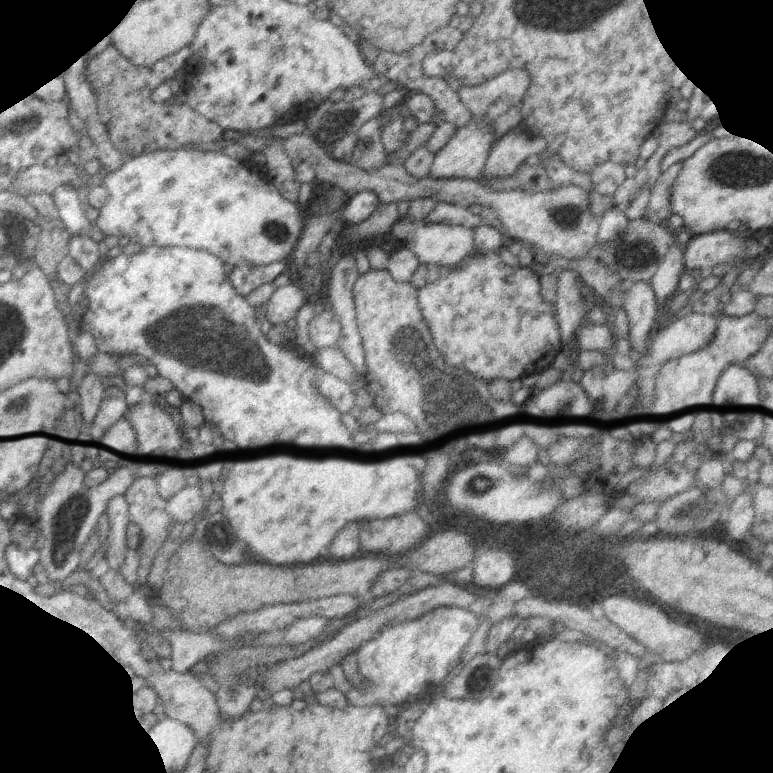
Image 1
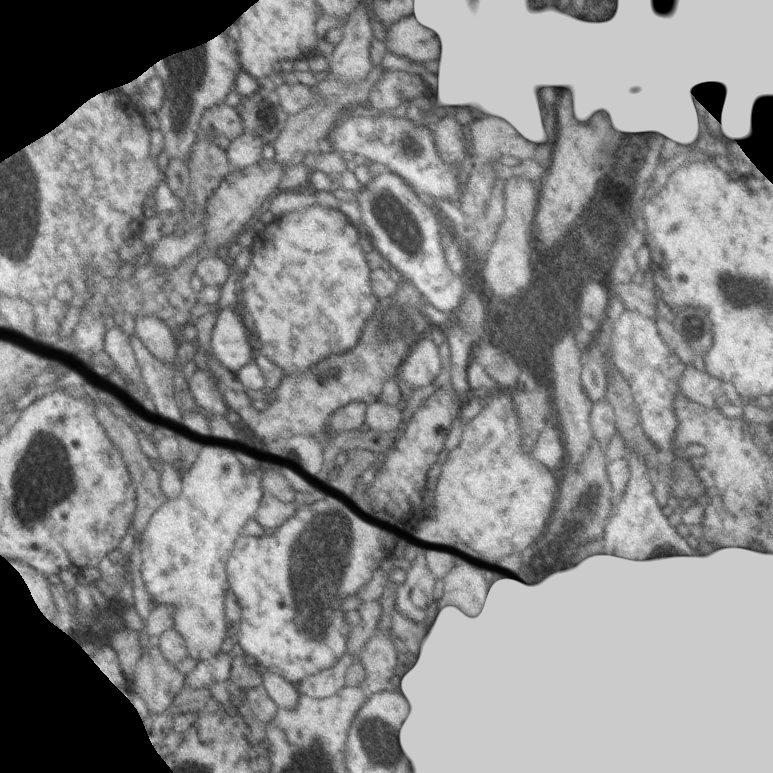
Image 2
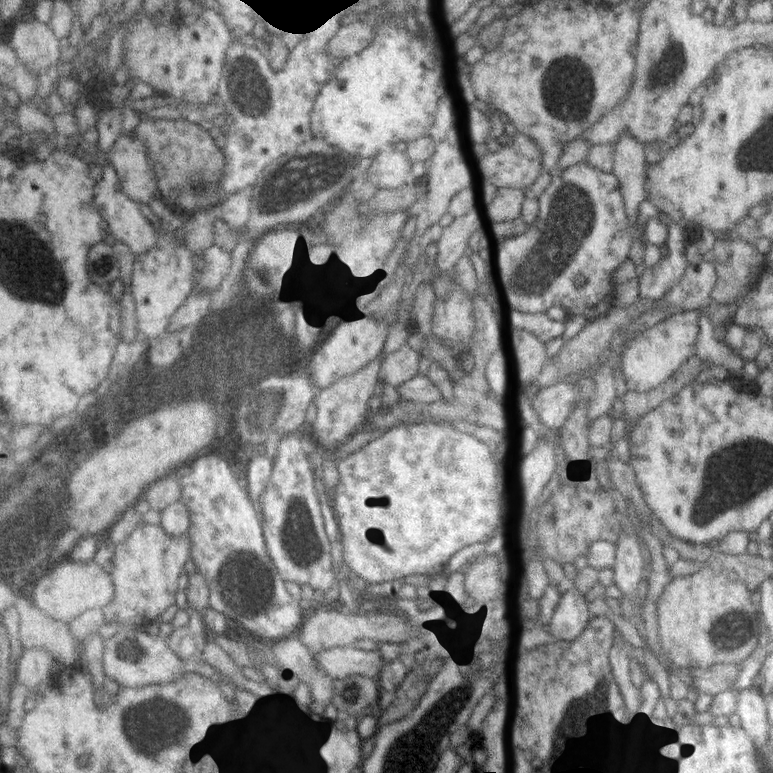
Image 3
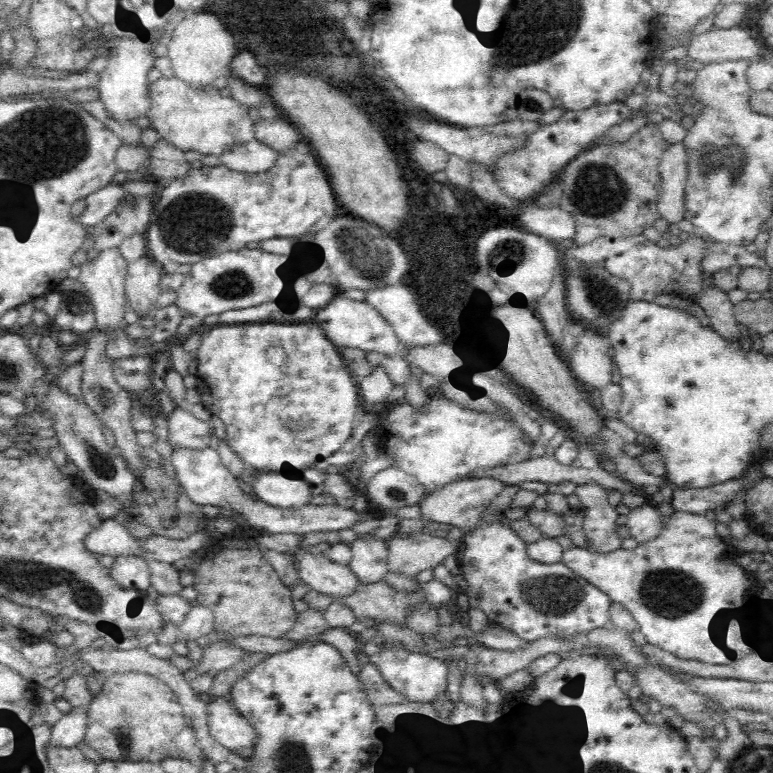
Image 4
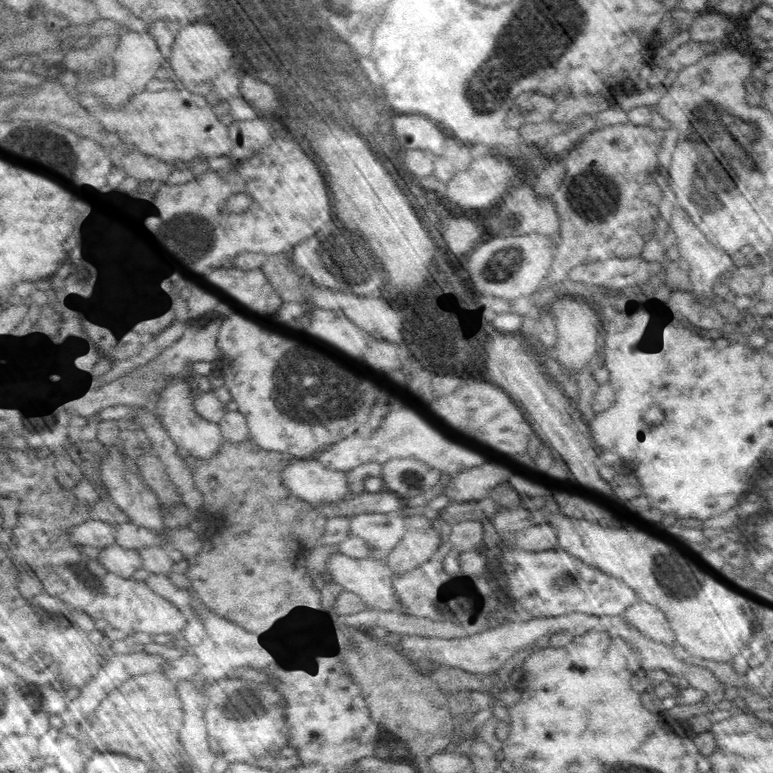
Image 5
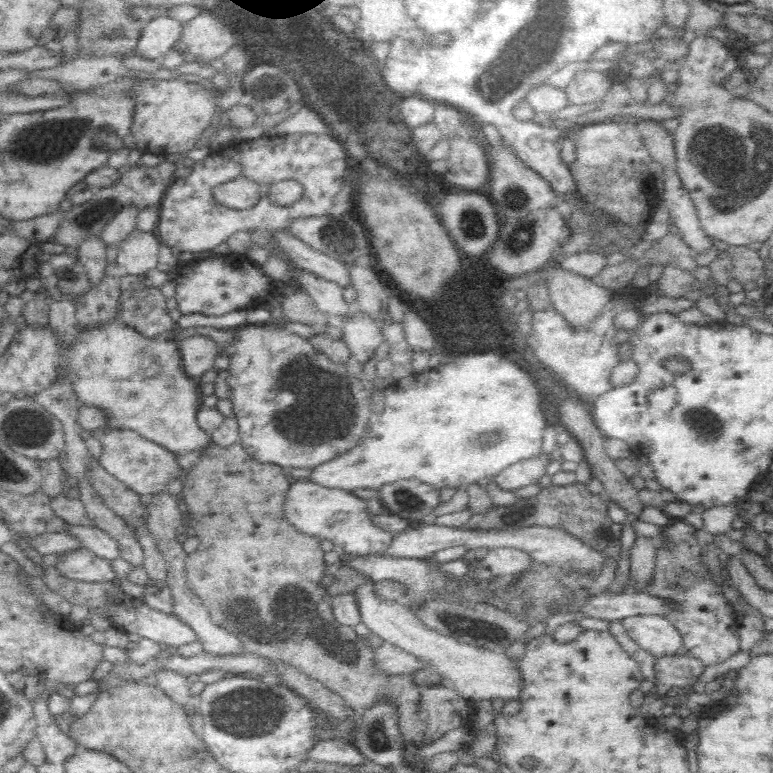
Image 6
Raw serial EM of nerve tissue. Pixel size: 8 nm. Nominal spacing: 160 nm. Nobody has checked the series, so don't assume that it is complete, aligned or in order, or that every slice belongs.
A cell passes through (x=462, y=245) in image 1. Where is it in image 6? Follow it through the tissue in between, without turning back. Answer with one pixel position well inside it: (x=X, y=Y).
(x=322, y=513)

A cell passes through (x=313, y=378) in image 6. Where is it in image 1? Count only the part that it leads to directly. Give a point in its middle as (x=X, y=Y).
(x=492, y=320)

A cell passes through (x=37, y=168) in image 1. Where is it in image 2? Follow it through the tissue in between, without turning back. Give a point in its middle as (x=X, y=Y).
(x=154, y=681)

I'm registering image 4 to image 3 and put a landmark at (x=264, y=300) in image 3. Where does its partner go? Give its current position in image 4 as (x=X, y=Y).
(x=479, y=255)

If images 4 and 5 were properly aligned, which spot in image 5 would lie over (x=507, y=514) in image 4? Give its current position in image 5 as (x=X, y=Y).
(x=518, y=496)

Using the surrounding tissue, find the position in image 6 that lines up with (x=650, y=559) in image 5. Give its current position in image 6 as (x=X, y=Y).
(x=641, y=575)

